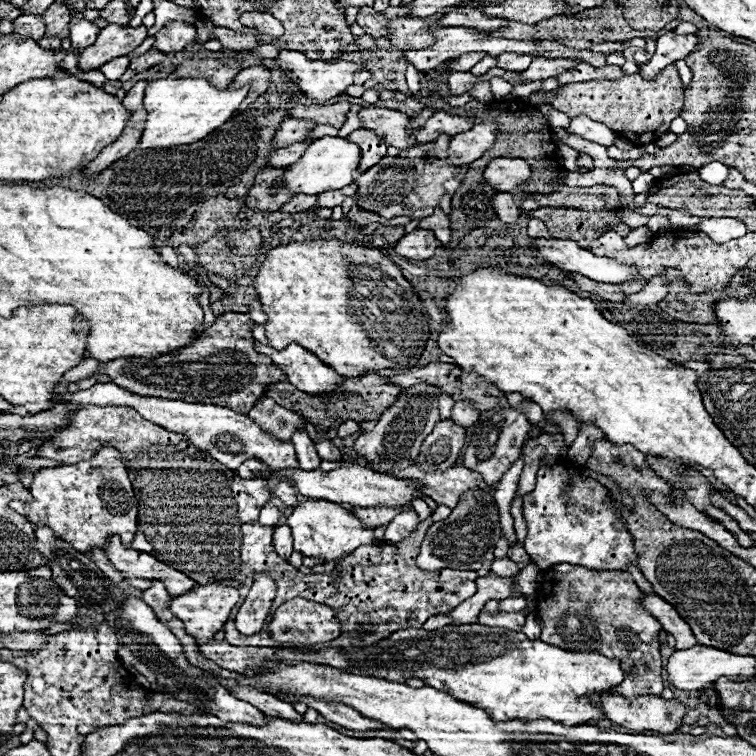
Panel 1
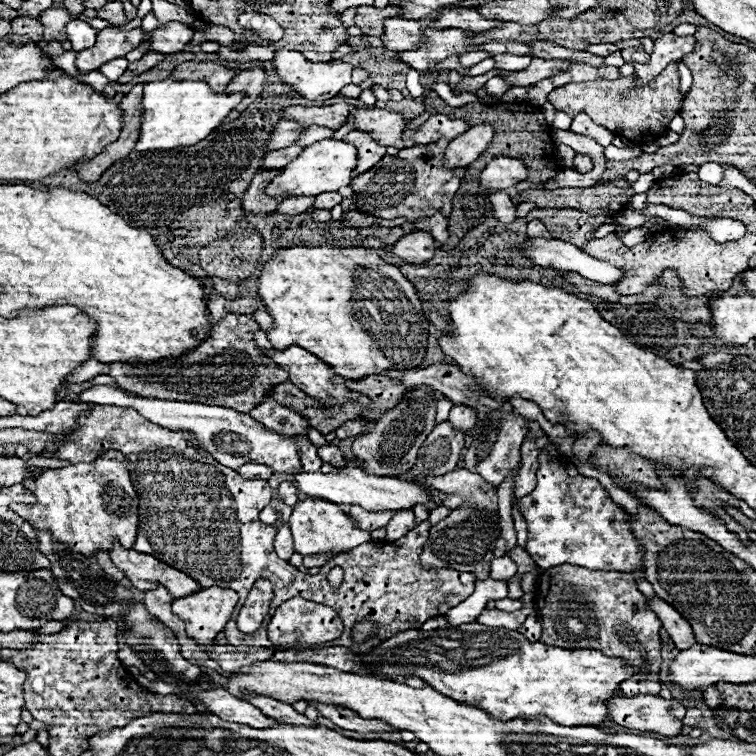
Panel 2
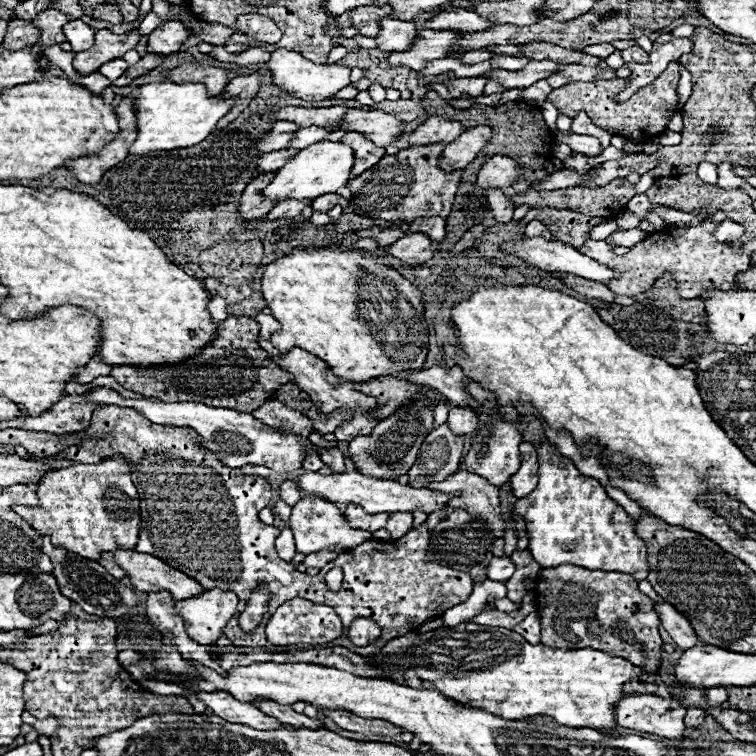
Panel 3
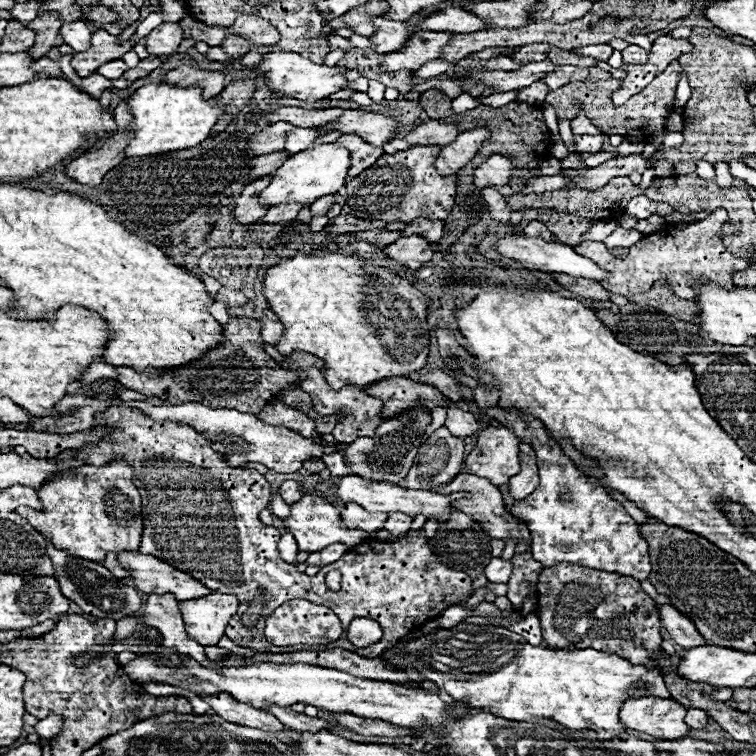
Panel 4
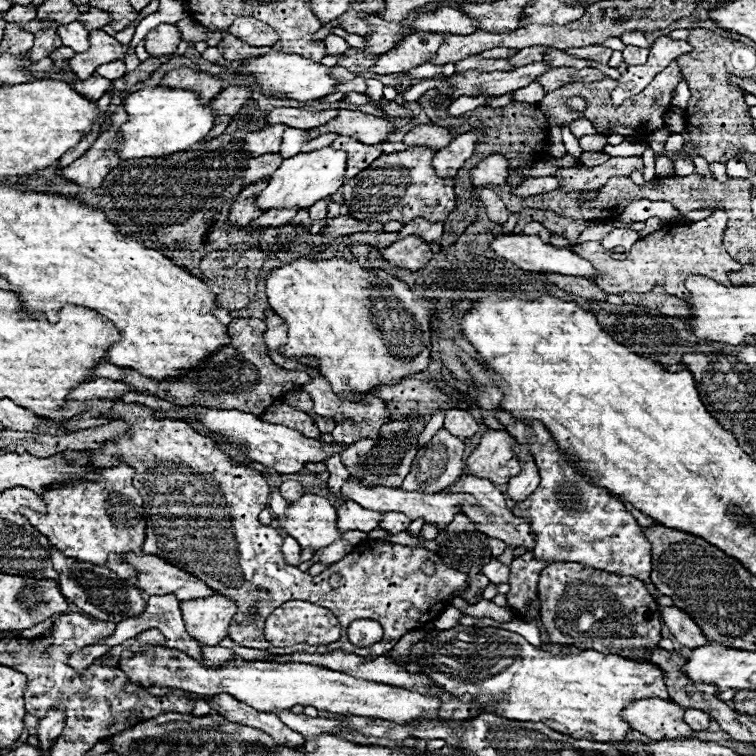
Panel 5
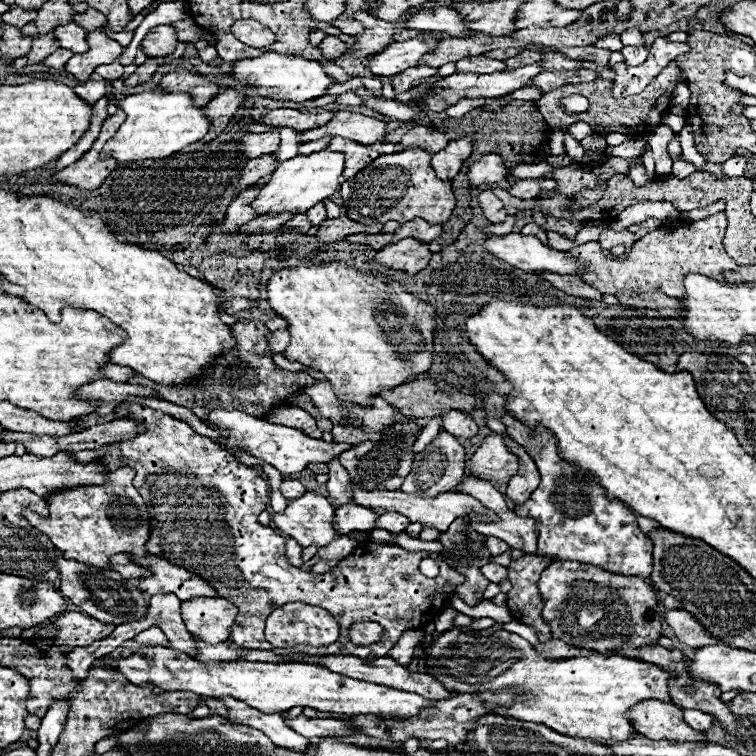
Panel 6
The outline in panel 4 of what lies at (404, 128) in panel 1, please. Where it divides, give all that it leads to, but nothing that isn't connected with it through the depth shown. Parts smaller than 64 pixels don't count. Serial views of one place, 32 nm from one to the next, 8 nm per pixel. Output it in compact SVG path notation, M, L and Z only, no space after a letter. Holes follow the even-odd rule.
M344 110L340 120L334 120L332 124L326 124L318 128L322 132L342 132L342 134L356 134L368 144L384 146L390 142L390 136L398 132L396 122L392 116L382 114L370 114L362 110Z

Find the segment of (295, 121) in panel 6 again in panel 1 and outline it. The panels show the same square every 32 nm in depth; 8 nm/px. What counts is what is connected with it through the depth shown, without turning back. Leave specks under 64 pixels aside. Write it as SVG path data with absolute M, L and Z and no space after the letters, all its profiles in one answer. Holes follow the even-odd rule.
M338 102L338 104L330 104L330 106L302 106L302 104L298 104L288 110L288 116L340 128L344 124L348 110L350 110L348 102Z

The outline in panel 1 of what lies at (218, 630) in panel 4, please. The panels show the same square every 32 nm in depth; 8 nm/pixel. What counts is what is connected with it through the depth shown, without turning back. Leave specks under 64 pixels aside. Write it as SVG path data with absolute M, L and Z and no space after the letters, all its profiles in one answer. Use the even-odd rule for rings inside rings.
M210 584L198 586L170 602L170 610L186 624L186 632L200 642L212 640L230 618L240 594L234 588Z

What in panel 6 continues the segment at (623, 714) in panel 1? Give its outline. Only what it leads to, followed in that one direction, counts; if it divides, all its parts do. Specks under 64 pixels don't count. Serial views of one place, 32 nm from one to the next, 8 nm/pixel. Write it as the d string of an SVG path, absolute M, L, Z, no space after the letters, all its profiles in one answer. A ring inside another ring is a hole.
M646 700L636 704L628 712L634 728L650 740L670 740L670 742L708 742L704 732L690 728L682 720L682 708L674 704L664 704L658 700Z

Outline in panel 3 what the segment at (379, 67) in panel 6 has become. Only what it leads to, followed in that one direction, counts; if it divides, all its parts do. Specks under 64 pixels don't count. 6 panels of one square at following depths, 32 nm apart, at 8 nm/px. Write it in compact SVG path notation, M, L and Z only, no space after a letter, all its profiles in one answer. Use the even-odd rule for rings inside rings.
M420 30L416 40L412 42L412 48L404 52L392 52L386 62L390 68L406 66L410 70L422 70L428 62L436 58L446 58L448 50L456 44L456 38L460 32L432 32L432 30Z

